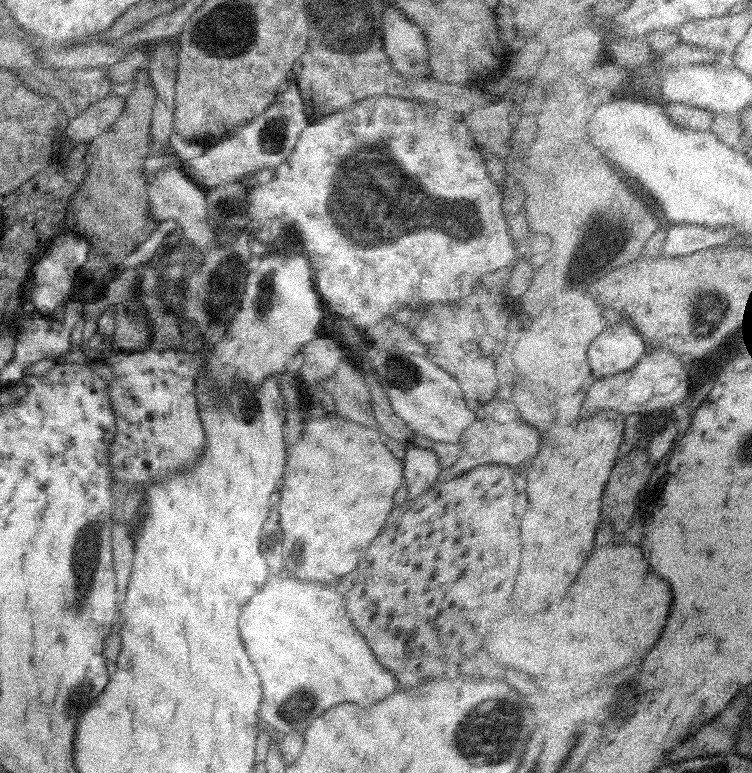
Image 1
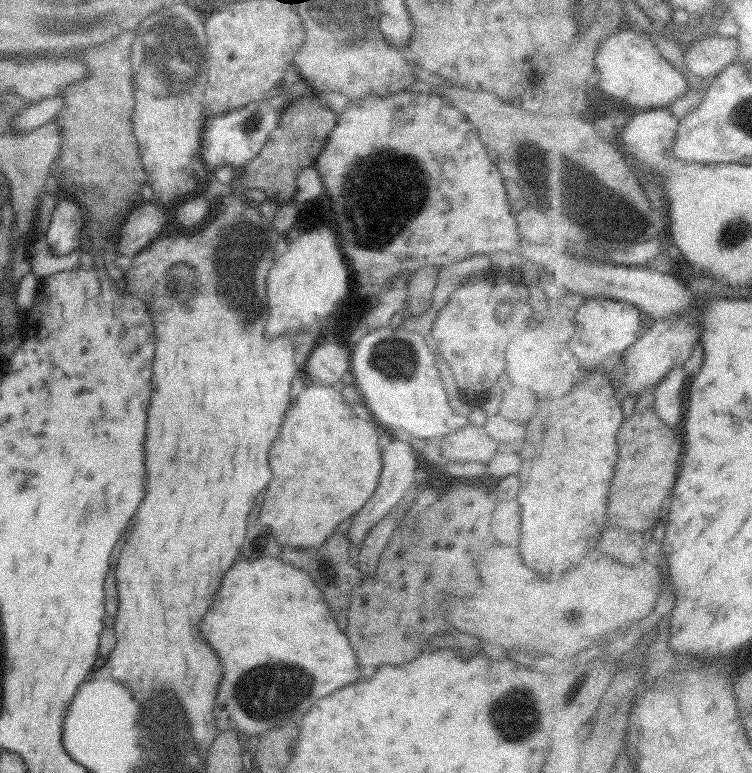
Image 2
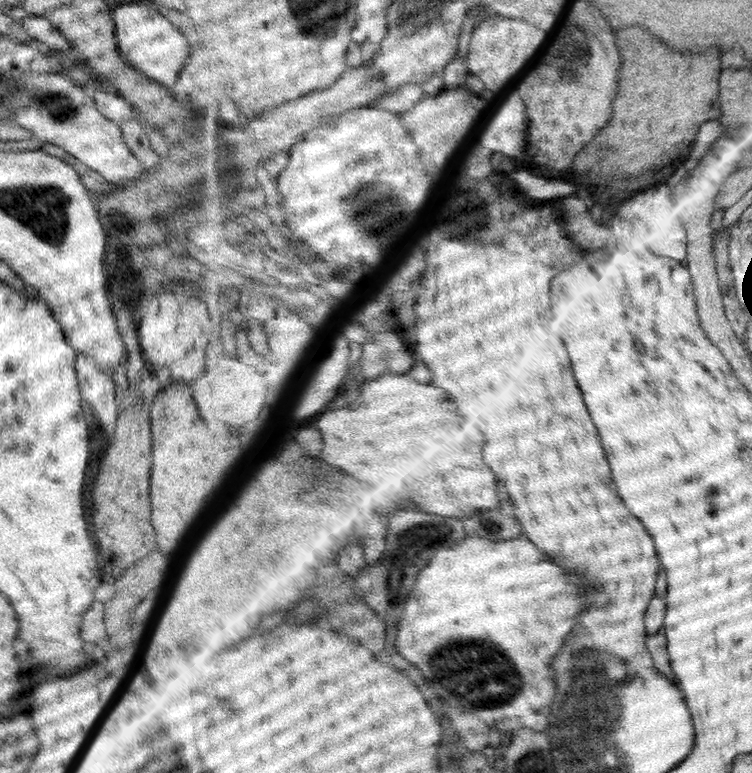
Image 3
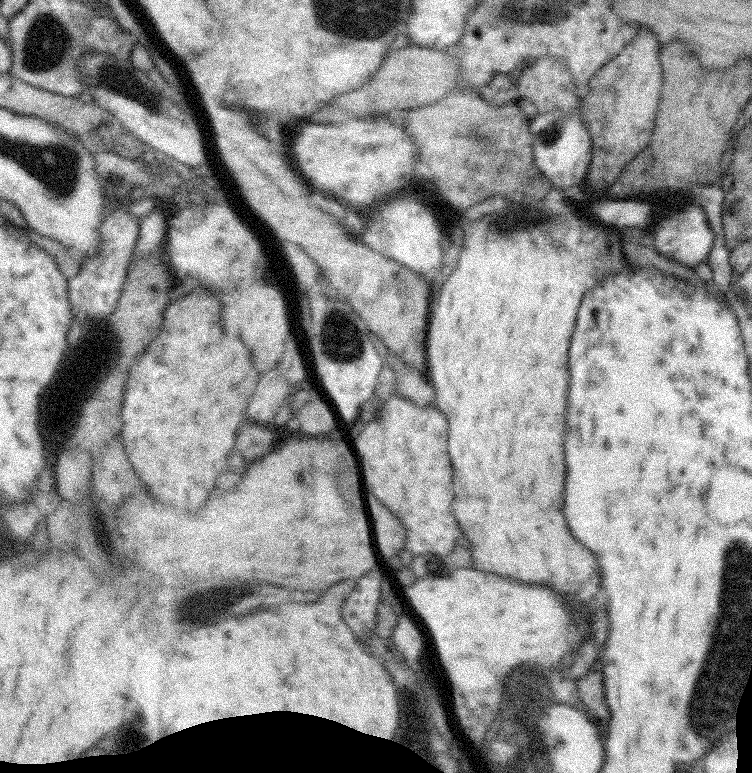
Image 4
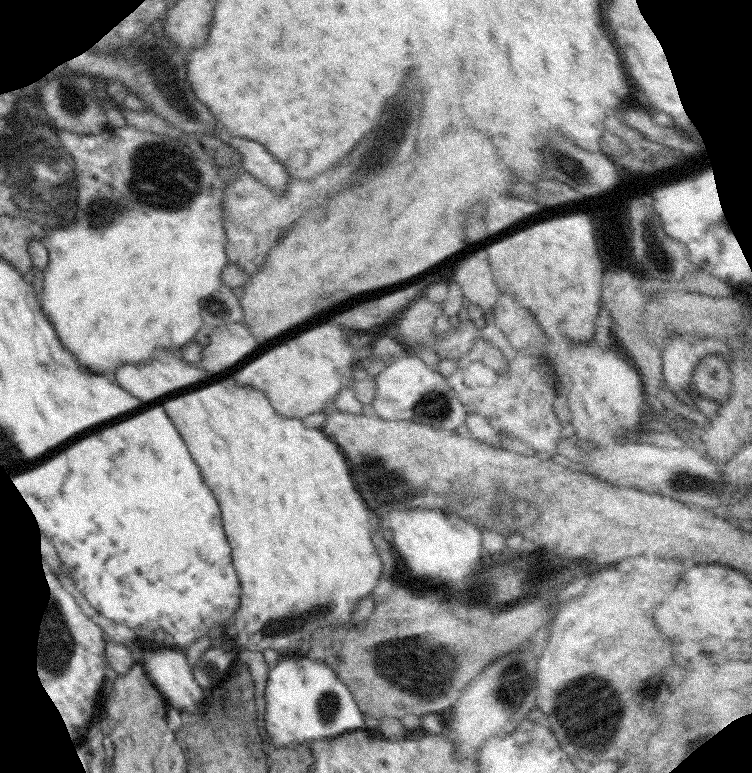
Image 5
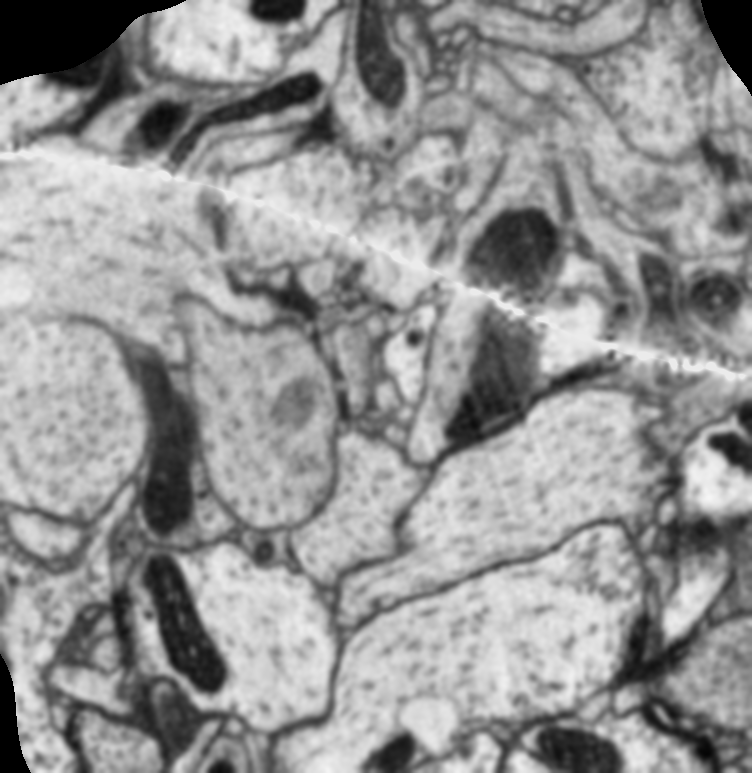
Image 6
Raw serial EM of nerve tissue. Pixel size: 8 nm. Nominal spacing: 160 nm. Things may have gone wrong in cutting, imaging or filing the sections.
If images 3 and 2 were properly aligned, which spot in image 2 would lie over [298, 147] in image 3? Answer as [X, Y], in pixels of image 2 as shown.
[462, 128]

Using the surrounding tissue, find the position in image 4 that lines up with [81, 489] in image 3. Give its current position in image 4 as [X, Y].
[55, 385]

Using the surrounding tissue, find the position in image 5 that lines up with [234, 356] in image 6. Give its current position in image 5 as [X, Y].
[401, 238]

